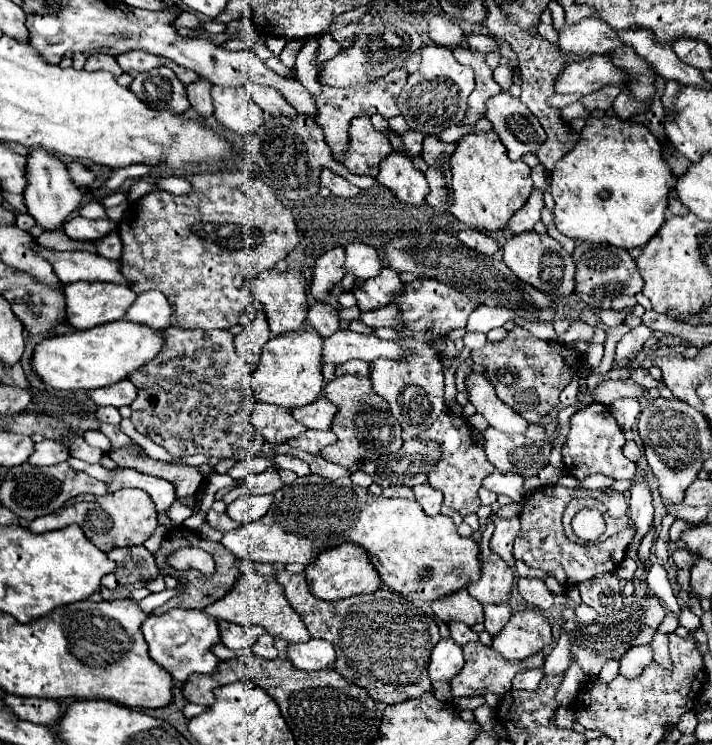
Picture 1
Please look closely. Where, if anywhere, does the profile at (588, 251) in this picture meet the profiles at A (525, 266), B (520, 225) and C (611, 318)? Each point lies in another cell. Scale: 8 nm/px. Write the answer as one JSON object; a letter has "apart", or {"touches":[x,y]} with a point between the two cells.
{"A":{"touches":[575,273]},"B":"apart","C":{"touches":[602,308]}}

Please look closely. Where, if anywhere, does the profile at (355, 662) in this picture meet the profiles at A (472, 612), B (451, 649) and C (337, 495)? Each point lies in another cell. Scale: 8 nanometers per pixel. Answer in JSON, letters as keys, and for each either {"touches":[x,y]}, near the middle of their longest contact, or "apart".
{"A":{"touches":[431,608]},"B":{"touches":[429,660]},"C":{"touches":[403,595]}}

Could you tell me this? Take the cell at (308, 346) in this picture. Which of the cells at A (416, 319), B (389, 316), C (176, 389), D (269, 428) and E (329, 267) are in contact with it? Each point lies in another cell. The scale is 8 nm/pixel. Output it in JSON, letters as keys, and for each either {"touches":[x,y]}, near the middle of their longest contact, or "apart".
{"A":"apart","B":"apart","C":{"touches":[254,394]},"D":{"touches":[274,405]},"E":"apart"}

